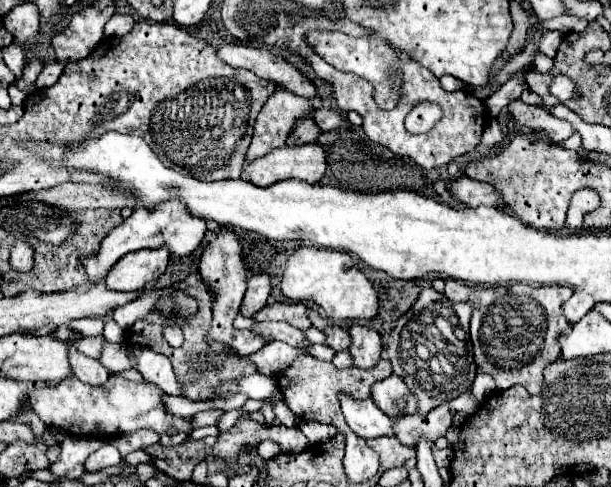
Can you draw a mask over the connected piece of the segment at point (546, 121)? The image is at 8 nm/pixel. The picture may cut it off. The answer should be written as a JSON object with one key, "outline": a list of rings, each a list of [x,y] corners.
{"outline":[[[522,100],[510,102],[508,108],[510,108],[514,120],[520,126],[526,126],[534,134],[534,138],[546,138],[550,142],[560,142],[576,132],[568,120],[552,116],[546,108],[528,106]]]}

